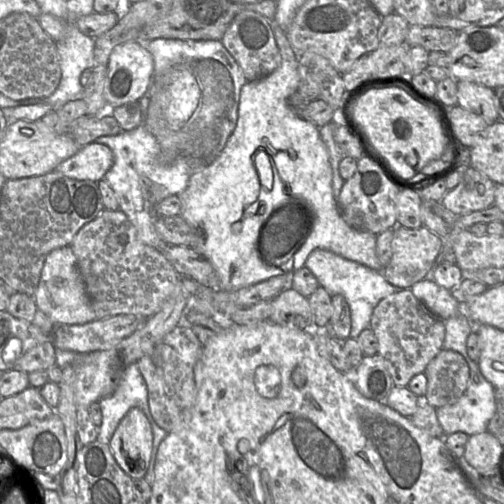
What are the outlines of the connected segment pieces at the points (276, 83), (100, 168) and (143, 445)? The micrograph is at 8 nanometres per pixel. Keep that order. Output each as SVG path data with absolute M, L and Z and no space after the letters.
M273 24L272 29L281 55L280 66L273 73L264 78L256 81L247 81L245 83L240 93L236 128L229 137L225 147L209 165L195 172L191 176L185 190L177 195L180 197L182 202L180 216L190 226L196 229L196 246L192 249L203 254L210 261L219 277L221 291L238 290L278 275L291 276L295 271L303 266L305 267L307 258L316 249L331 251L348 260L358 262L376 271L382 272L383 270L383 266L376 254L377 235L351 228L341 216L338 201L335 199L332 190L332 168L329 160L329 153L325 143L321 139L319 128L313 123L299 117L288 105L288 98L297 90L299 85L299 55L293 51L284 30Z
M91 142L57 165L56 171L77 180L100 181L114 162L113 151L104 144Z
M132 408L116 428L109 447L119 467L133 480L144 478L153 449L152 427L139 408Z

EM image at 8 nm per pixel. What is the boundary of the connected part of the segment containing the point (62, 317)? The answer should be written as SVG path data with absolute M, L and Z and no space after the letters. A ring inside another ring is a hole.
M70 245L54 249L47 255L33 298L37 308L54 324L85 324L96 320L92 301L86 292Z

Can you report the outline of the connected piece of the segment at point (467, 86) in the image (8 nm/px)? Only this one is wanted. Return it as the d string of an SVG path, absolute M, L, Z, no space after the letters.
M457 81L458 106L476 113L487 122L499 120L494 89L470 82Z

